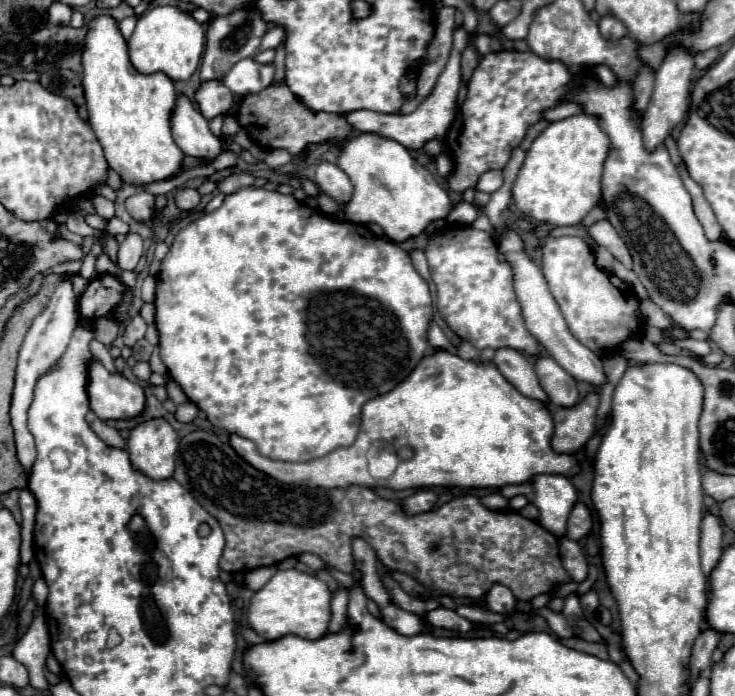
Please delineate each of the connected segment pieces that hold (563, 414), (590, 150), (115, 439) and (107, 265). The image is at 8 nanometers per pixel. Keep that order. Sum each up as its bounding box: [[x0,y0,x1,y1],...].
[[552,392,600,452],[512,114,606,226],[86,412,126,448],[96,252,120,276]]

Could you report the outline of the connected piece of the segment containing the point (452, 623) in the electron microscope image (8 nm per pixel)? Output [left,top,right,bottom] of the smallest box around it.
[424,608,476,632]

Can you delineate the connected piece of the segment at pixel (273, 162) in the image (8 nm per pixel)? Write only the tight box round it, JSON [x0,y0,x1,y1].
[266,150,292,170]

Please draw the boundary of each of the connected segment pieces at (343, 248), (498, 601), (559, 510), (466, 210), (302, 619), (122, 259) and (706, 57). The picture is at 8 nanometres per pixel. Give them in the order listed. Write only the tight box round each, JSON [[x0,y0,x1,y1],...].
[[154,186,432,460],[484,584,516,614],[500,474,576,536],[446,200,478,226],[248,570,330,642],[118,234,142,270],[696,48,718,70]]

